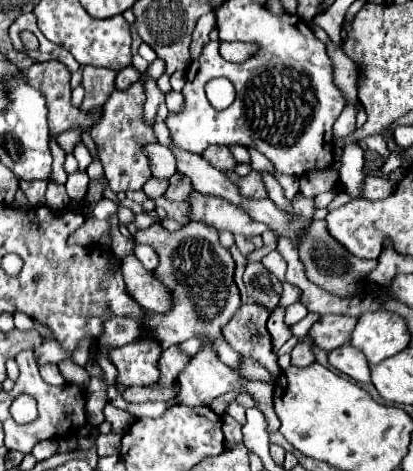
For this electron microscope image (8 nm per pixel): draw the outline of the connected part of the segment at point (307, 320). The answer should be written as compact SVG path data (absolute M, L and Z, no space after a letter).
M309 312L301 322L297 322L297 324L293 324L293 326L291 326L293 336L297 336L297 338L305 338L305 336L307 336L307 332L311 330L311 326L315 324L315 320L319 320L319 318L321 318L319 314Z

